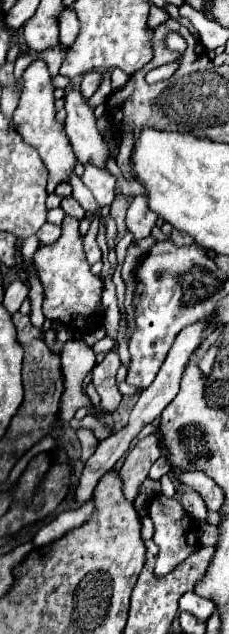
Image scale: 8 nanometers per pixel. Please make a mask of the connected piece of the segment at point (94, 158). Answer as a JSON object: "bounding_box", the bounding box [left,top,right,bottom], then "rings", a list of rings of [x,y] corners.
{"bounding_box":[65,90,109,170],"rings":[[[73,90],[65,96],[65,110],[67,110],[65,132],[73,144],[79,162],[107,170],[105,164],[109,150],[105,146],[103,134],[95,126],[93,110],[87,106],[79,90]]]}

